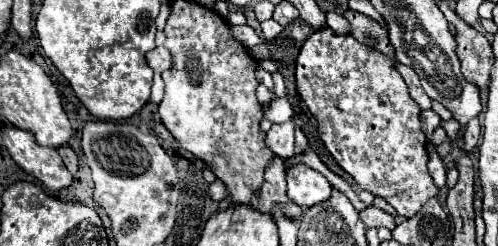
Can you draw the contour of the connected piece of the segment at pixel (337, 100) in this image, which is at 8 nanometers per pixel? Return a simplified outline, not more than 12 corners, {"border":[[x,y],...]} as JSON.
{"border":[[325,26],[295,84],[337,164],[405,218],[437,196],[393,58]]}

